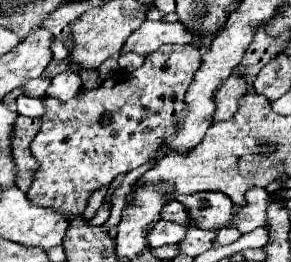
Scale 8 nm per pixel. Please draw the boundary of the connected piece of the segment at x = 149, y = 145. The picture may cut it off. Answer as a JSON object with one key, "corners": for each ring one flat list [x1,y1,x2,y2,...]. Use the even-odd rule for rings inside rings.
{"corners":[[164,44,156,52,146,56,146,62,140,66,140,70,132,74,122,74,122,78,118,80,110,76,102,82,100,88,80,92,68,104,44,98,44,104,48,104,48,112,40,118,42,128,30,146,34,158,40,164,34,176,34,184,28,192,30,202,54,208,64,216,70,216,70,212,74,216,80,216,94,190,110,184,118,174,126,174,132,168,148,162,152,152,162,144,164,134,170,134,178,124,178,114,184,110,184,92,192,84,198,66,200,52,196,48]]}

